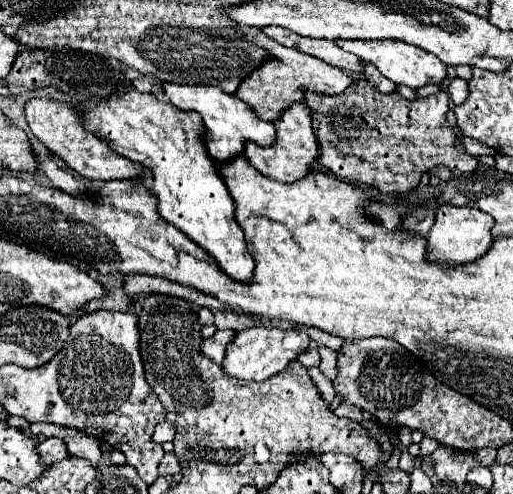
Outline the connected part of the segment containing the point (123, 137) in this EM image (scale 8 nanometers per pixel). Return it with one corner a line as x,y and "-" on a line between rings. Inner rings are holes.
132,87
124,95
114,95
100,103
86,103
82,115
84,115
84,129
90,129
90,133
108,141
112,145
112,151
120,153
130,161
138,161
152,171
154,175
152,193
158,199
158,213
164,221
178,227
188,239
192,239
206,253
210,253
218,269
226,273
230,279
240,283
252,281
256,263
246,249
244,233
234,217
236,205
226,191
228,187
224,185
224,179
218,173
218,165
208,157
208,149
204,149
204,123
200,121
200,115
196,111
180,111
174,105
160,101
152,93
140,93

